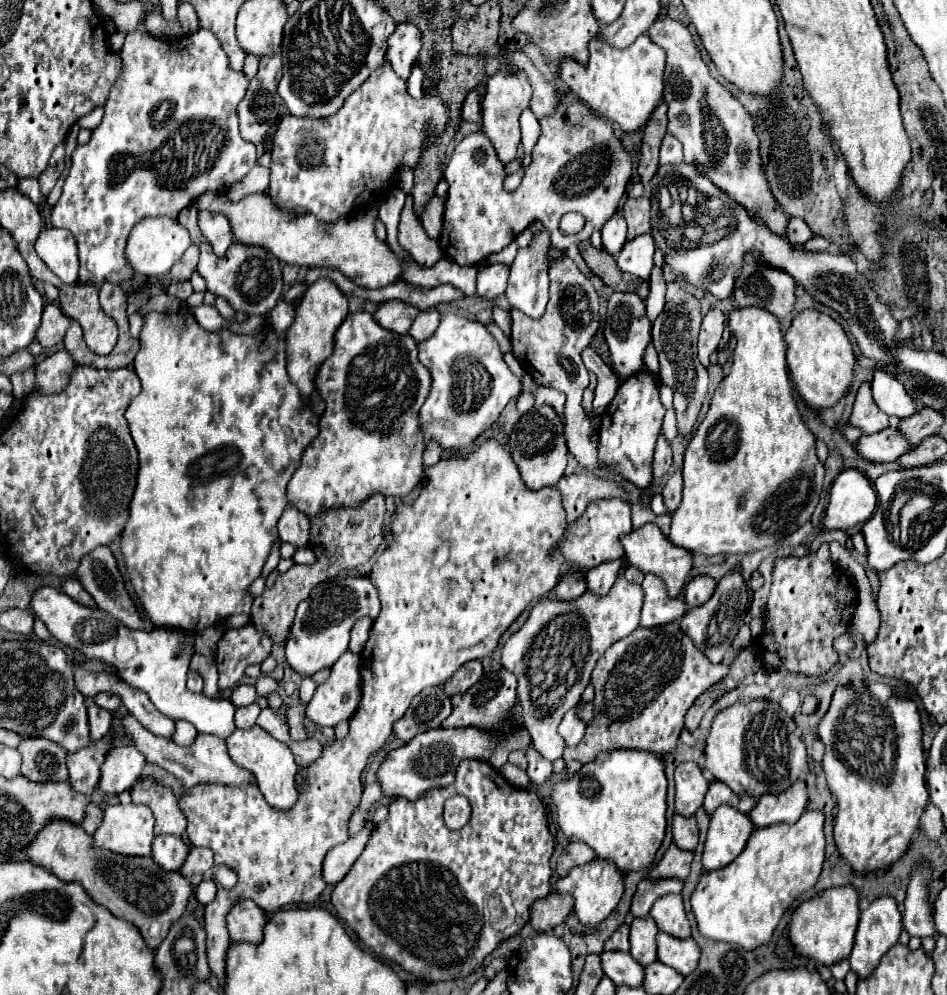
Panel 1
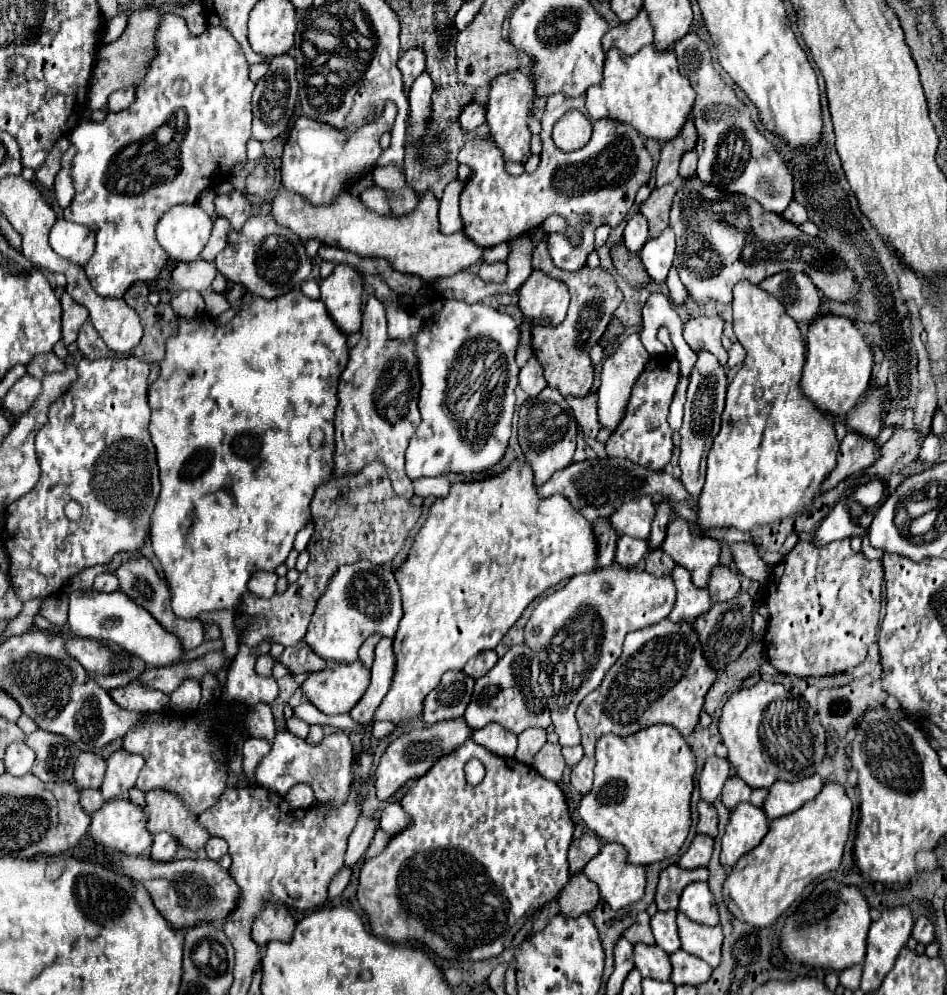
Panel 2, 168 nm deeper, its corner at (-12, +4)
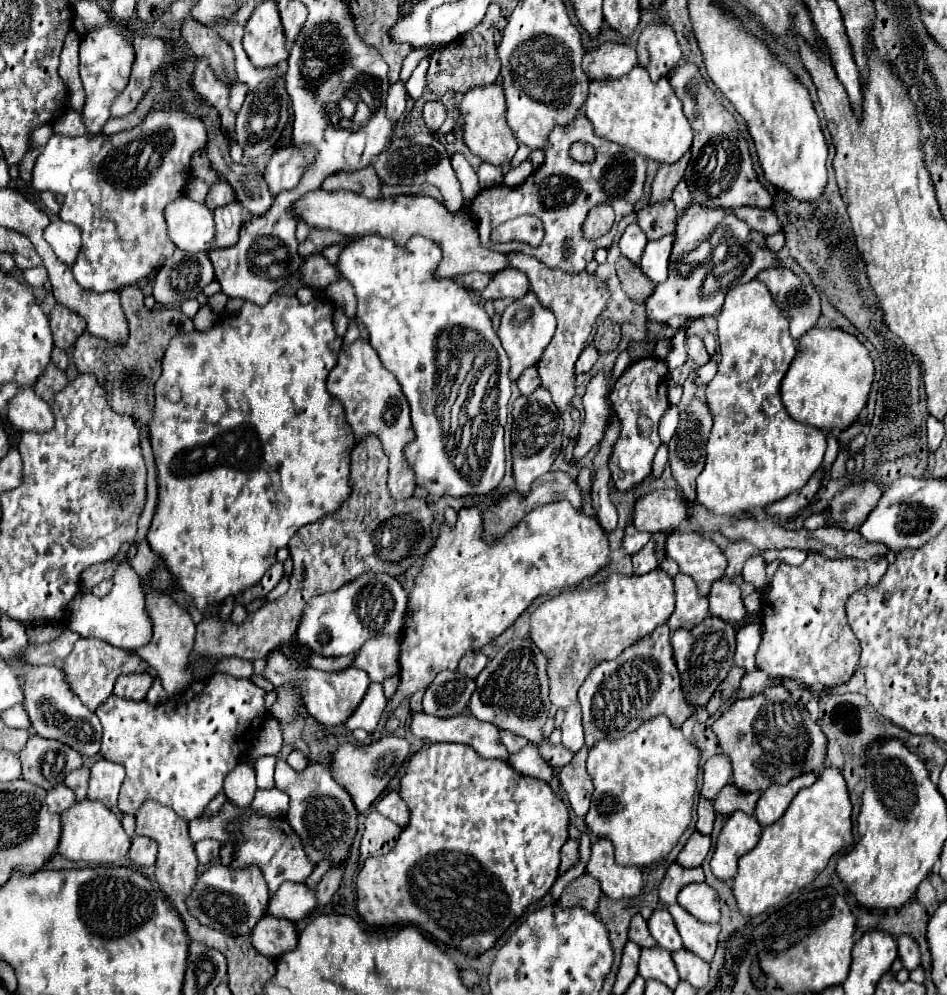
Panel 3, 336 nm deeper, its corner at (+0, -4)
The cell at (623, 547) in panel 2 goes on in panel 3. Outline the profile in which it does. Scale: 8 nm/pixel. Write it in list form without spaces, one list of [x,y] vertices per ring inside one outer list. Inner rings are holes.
[[[628,524],[628,526],[626,526],[626,534],[624,534],[622,546],[624,546],[630,554],[634,554],[634,552],[638,552],[642,546],[646,546],[646,542],[648,542],[650,538],[652,538],[652,534],[642,532],[642,530],[636,530],[634,524]]]

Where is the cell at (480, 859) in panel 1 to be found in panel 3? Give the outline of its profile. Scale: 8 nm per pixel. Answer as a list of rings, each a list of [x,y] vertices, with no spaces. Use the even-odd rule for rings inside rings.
[[[426,744],[418,752],[412,754],[408,768],[400,780],[400,794],[404,802],[410,808],[410,820],[408,826],[402,830],[400,838],[396,840],[394,848],[374,858],[372,862],[366,862],[358,874],[356,880],[356,892],[358,892],[358,912],[368,924],[374,926],[390,926],[390,924],[412,924],[430,934],[434,940],[444,942],[446,946],[462,948],[468,956],[482,954],[494,946],[494,942],[500,938],[500,934],[522,916],[522,912],[542,896],[546,896],[552,888],[552,884],[558,878],[558,862],[560,862],[560,848],[568,840],[568,808],[566,804],[552,792],[552,788],[532,776],[524,776],[516,772],[506,760],[494,760],[494,758],[480,758],[472,746],[464,744]]]

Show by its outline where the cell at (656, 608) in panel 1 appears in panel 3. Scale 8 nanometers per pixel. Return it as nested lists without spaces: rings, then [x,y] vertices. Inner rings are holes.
[[[678,574],[674,578],[674,586],[676,586],[676,610],[672,618],[666,622],[670,632],[676,632],[678,628],[694,628],[706,616],[710,616],[708,598],[698,594],[696,582],[690,576]]]

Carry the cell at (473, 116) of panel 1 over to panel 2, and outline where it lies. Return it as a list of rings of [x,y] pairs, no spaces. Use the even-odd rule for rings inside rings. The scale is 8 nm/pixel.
[[[472,100],[472,102],[462,110],[458,122],[460,122],[460,126],[462,126],[464,130],[474,130],[476,126],[484,124],[484,122],[486,122],[486,110],[484,110],[484,104]]]

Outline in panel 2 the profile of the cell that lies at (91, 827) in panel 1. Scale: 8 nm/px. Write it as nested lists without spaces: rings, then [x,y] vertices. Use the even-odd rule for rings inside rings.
[[[82,790],[80,792],[80,802],[82,802],[82,808],[92,814],[96,810],[100,810],[100,806],[104,804],[104,798],[98,790]]]

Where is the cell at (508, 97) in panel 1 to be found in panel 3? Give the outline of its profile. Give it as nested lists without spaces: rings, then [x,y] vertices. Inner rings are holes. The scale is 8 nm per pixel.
[[[486,84],[486,86],[476,86],[468,90],[462,96],[458,110],[464,120],[464,144],[468,146],[468,150],[474,156],[478,156],[482,162],[488,162],[494,166],[508,164],[518,150],[518,142],[506,124],[506,100],[504,100],[502,86]]]

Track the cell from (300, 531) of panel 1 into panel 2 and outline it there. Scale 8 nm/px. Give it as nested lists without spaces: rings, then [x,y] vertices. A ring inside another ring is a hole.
[[[310,520],[310,522],[308,522],[308,524],[306,524],[298,534],[296,534],[294,548],[296,548],[296,550],[300,550],[300,552],[302,552],[302,550],[306,550],[306,546],[308,546],[308,538],[310,538],[310,536],[312,536],[312,520]]]

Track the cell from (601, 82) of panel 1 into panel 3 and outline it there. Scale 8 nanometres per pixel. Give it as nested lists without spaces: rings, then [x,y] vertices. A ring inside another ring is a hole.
[[[642,66],[630,74],[608,82],[590,82],[590,94],[584,104],[584,114],[594,126],[594,132],[612,142],[624,144],[644,158],[660,164],[678,162],[692,146],[692,128],[682,112],[682,102],[676,98],[668,78],[652,82]]]

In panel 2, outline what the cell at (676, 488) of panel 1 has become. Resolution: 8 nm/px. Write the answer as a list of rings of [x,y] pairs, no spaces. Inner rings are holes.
[[[706,350],[696,352],[698,360],[694,364],[694,370],[690,374],[690,386],[688,386],[688,400],[684,406],[684,420],[680,428],[682,444],[680,444],[680,482],[688,490],[688,494],[694,494],[694,498],[700,496],[700,490],[704,486],[704,472],[706,472],[706,454],[712,446],[712,440],[716,438],[720,430],[720,416],[724,410],[724,396],[726,396],[726,372],[718,364],[718,360],[708,354]]]

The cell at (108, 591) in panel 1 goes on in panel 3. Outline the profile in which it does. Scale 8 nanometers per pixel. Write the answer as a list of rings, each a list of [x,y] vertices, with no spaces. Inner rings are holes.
[[[146,590],[146,608],[154,622],[154,636],[146,646],[140,646],[140,650],[136,650],[136,654],[156,670],[164,690],[170,696],[182,694],[192,682],[192,676],[186,672],[186,660],[188,660],[188,654],[192,652],[196,624],[192,622],[188,610],[178,606],[172,598],[168,598],[164,594],[154,594],[152,590]]]

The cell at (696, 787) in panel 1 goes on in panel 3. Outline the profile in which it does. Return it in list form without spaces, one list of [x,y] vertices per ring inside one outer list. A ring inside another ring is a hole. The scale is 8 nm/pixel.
[[[716,754],[704,764],[704,786],[702,796],[714,800],[716,794],[730,782],[732,778],[732,764],[728,762],[728,756]]]

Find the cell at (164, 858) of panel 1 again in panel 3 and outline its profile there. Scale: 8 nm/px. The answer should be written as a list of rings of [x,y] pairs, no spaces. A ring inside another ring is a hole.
[[[136,836],[132,838],[132,846],[130,846],[130,852],[128,852],[128,858],[138,866],[138,868],[144,868],[144,866],[154,866],[156,862],[156,852],[158,852],[158,846],[152,838],[146,838],[146,836]]]

